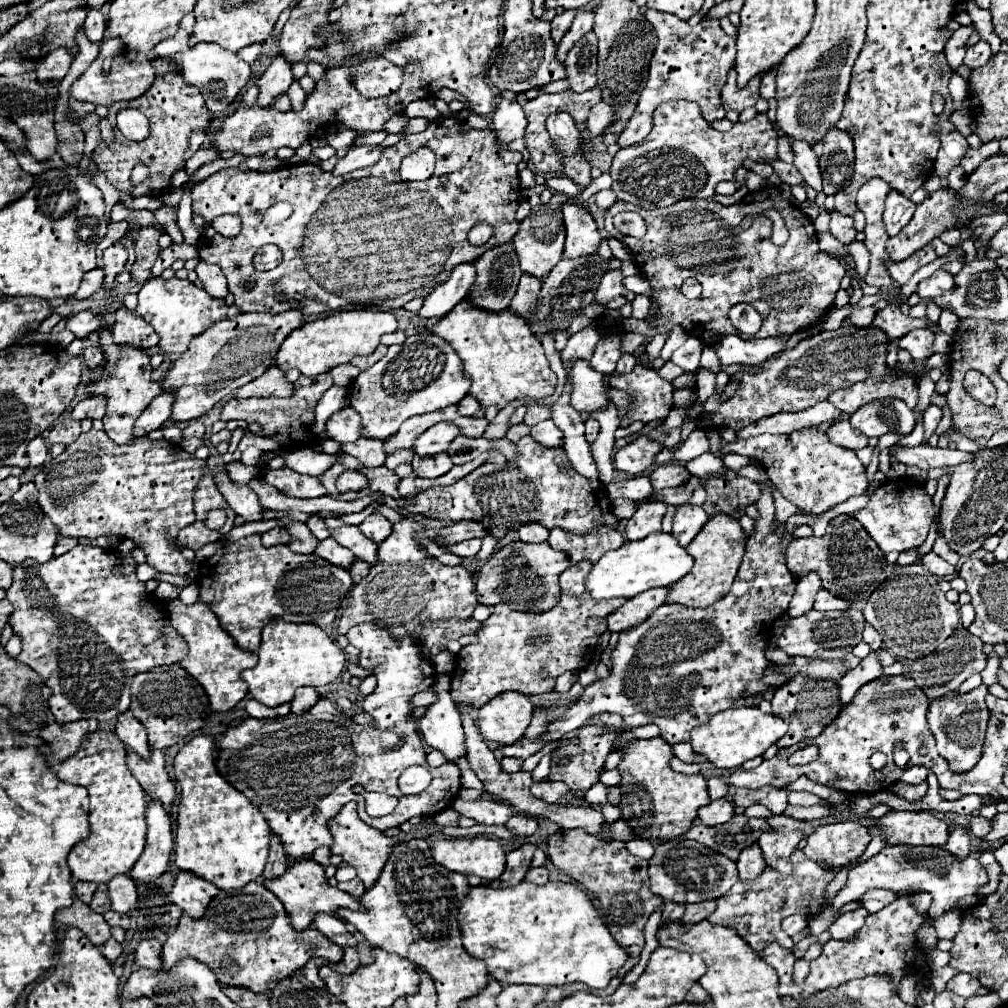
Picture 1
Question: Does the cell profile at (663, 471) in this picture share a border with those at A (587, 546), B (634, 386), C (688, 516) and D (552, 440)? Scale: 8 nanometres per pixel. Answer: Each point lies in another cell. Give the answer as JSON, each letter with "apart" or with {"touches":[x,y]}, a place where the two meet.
{"A":"apart","B":"apart","C":"apart","D":"apart"}

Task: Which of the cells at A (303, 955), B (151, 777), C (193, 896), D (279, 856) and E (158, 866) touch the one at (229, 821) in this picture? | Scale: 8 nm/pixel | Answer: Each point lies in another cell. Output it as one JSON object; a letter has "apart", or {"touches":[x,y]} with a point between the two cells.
{"A":{"touches":[240,887]},"B":{"touches":[175,786]},"C":{"touches":[200,877]},"D":{"touches":[267,855]},"E":{"touches":[173,846]}}

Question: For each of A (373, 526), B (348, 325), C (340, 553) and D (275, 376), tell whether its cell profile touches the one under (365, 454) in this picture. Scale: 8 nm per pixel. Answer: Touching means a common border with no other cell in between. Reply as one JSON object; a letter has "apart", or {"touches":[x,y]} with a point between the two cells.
{"A":"apart","B":"apart","C":"apart","D":"apart"}

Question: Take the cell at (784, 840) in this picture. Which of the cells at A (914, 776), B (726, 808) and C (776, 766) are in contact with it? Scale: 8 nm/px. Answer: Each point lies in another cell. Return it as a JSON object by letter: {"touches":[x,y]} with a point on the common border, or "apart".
{"A":"apart","B":"apart","C":"apart"}

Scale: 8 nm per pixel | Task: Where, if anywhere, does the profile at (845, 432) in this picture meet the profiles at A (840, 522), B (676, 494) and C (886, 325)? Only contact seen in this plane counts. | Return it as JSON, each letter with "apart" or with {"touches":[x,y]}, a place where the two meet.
{"A":"apart","B":"apart","C":"apart"}

